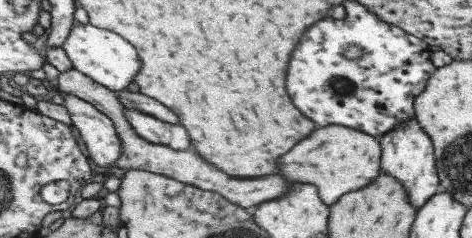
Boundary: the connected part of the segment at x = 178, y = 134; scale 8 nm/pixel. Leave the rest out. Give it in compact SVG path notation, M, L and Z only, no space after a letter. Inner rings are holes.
M128 108L126 114L136 132L154 144L166 145L180 151L186 151L192 146L190 132L180 123L156 118L136 108Z

